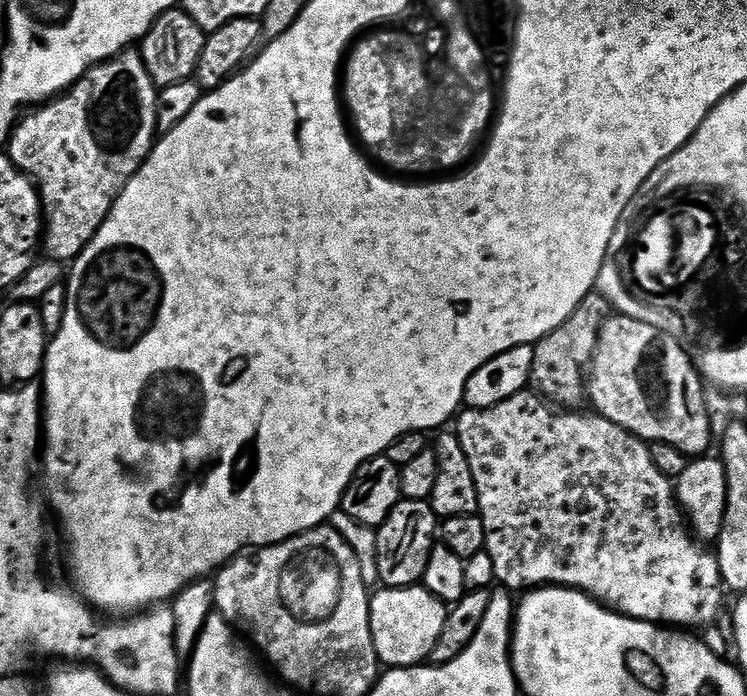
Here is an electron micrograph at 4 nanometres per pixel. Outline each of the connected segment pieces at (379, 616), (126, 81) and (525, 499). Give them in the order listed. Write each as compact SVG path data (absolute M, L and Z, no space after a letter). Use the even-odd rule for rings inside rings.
M423 586L381 587L379 591L370 599L370 630L381 665L389 669L423 665L432 655L434 642L442 635L442 626L446 626L448 608L444 601Z
M125 50L112 60L93 66L67 92L29 111L12 129L6 154L40 189L40 202L44 206L42 248L48 251L45 252L47 259L71 262L88 245L90 238L98 234L98 226L106 222L118 194L122 194L126 182L130 182L146 162L158 139L157 95L156 83L150 78L139 51Z
M525 390L514 394L514 398L506 398L506 402L498 402L498 406L465 407L454 420L456 437L460 440L462 450L466 454L466 462L470 462L470 470L474 474L474 486L478 490L478 514L486 526L484 546L494 562L496 580L504 583L505 585L501 585L508 590L535 590L541 586L578 588L625 616L635 620L648 620L661 626L696 630L692 628L700 628L703 624L715 625L721 619L720 607L724 604L724 596L726 597L718 558L711 547L701 543L690 531L676 499L673 481L666 474L662 474L658 466L654 466L651 447L634 433L610 422L602 415L583 416L583 411L580 410L556 410L556 413L552 411L553 405L543 396L535 391Z

